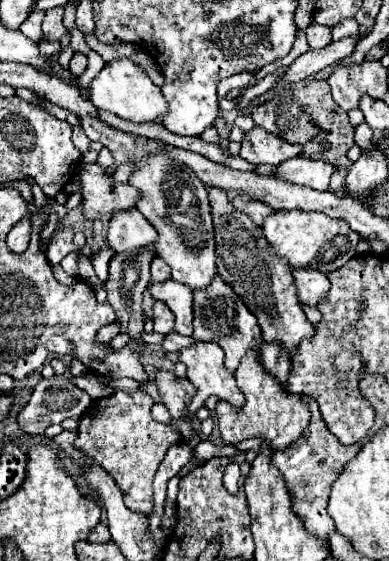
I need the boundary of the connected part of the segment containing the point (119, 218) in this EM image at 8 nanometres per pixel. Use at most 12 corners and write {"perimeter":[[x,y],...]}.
{"perimeter":[[134,209],[116,213],[108,227],[114,253],[148,249],[156,229]]}

